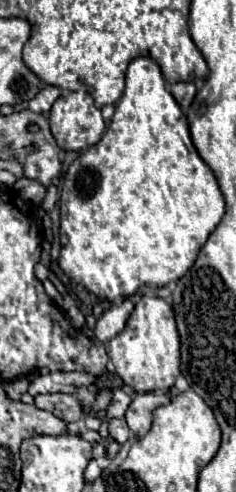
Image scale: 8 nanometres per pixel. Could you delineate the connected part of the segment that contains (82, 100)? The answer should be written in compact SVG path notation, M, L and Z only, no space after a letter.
M63 92L51 108L49 122L59 148L71 152L97 144L105 130L101 110L89 92Z

